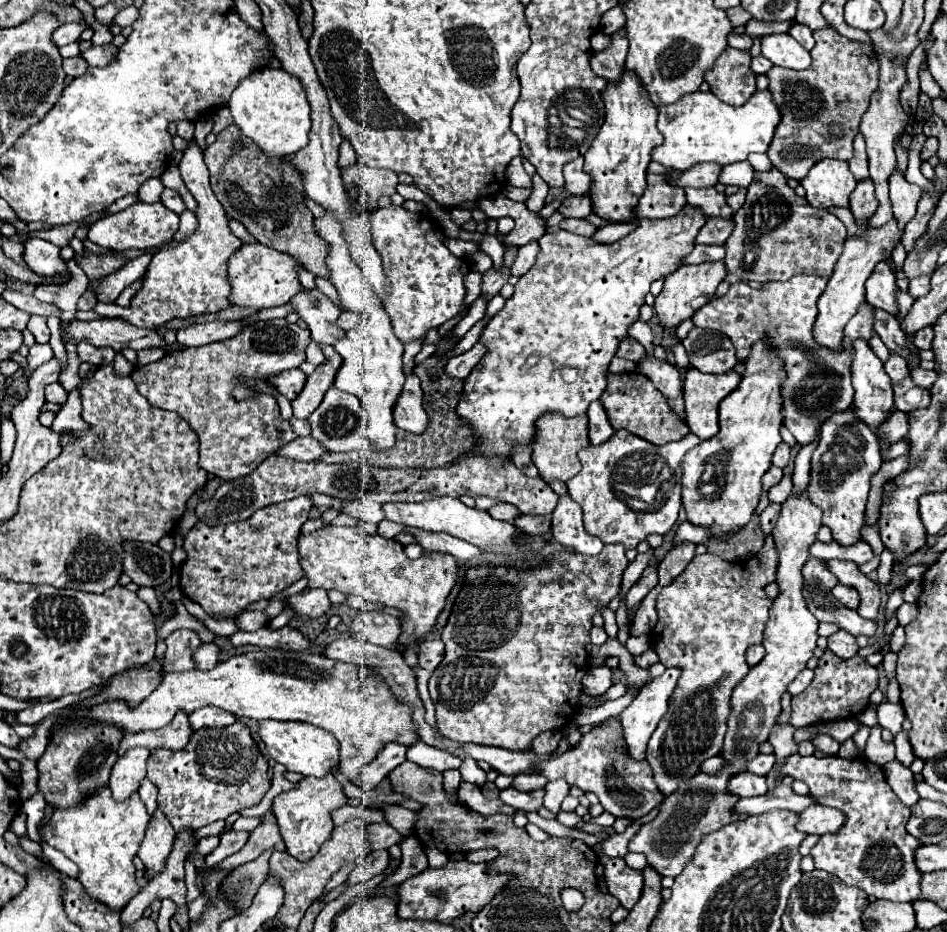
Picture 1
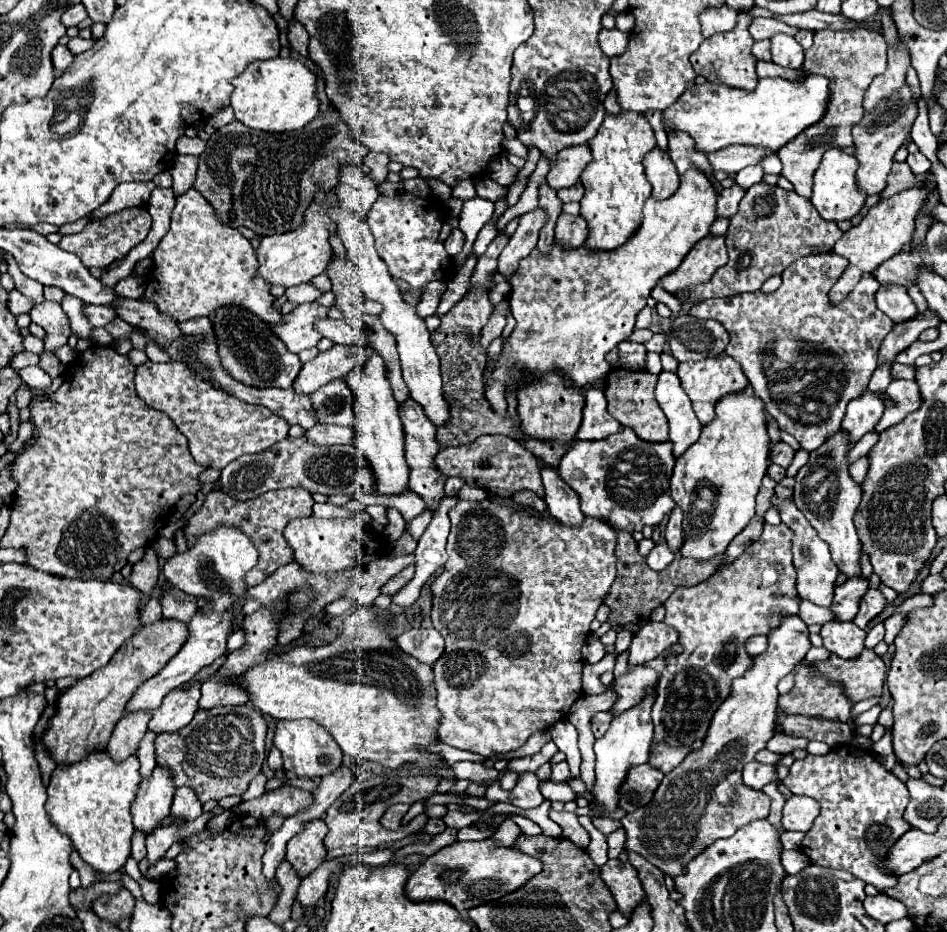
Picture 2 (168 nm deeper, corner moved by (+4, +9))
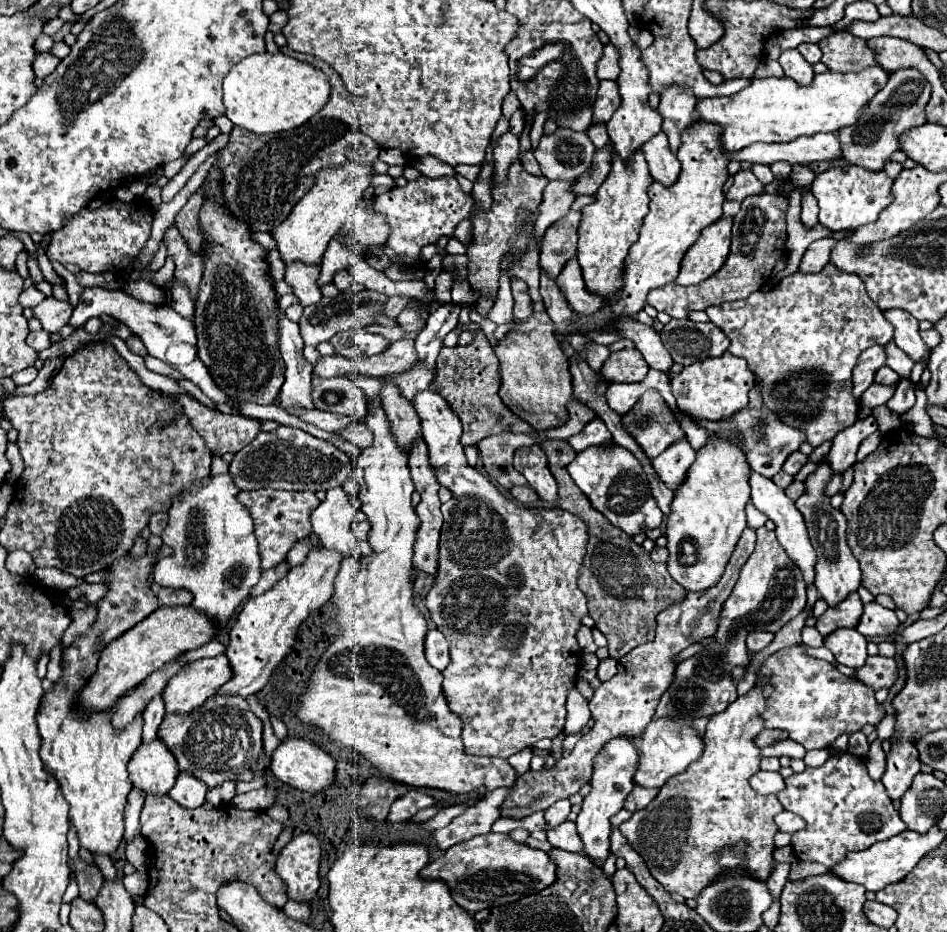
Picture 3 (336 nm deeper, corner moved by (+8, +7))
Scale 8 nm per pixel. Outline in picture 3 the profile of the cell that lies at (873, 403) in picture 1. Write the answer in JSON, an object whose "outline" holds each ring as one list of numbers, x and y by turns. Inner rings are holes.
{"outline":[[873,416,865,420,857,420,853,426,845,428,833,438,831,452,827,454,827,464,831,466,833,474,843,474,847,468,855,464,855,456,859,450,859,444,877,430,877,420]]}

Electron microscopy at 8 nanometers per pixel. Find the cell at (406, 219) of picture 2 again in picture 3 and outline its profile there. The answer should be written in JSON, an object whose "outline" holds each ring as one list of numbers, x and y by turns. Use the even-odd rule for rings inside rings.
{"outline":[[419,176,419,180,407,182,405,188,391,188,385,194,375,196,373,208,387,216,391,226,387,246,399,252,403,264,419,262,419,250,429,244,437,242,441,236,453,236,457,224,471,214,473,196,463,192,459,182,453,176,443,178,427,178]]}

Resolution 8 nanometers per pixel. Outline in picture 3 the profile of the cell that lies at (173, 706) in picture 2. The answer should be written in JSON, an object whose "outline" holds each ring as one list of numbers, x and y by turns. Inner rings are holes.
{"outline":[[225,654,193,662,191,670,183,670,183,674,175,674,175,678,167,682,163,690,167,714,191,712,229,680,231,680,231,664]]}

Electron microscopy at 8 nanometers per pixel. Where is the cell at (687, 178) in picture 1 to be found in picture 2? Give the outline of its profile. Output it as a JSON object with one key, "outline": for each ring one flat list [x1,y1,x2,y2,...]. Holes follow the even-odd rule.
{"outline":[[727,146,719,152,707,154,709,164,713,170,723,170,727,174,735,174,741,168,749,164,757,164,759,158,769,154,765,148,755,148,755,146]]}

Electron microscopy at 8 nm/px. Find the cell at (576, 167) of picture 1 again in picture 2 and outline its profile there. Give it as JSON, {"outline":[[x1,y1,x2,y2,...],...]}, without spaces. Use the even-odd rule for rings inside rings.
{"outline":[[587,144,583,146,569,146,569,148,563,148,559,154,557,154,557,162,555,162,555,168,549,170,547,174,547,184,553,188,553,190,561,190,561,188,569,188,573,186,583,168,591,162,591,150]]}

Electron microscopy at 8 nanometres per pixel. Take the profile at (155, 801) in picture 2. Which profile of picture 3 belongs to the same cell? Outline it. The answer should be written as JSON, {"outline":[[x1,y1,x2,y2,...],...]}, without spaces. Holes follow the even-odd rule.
{"outline":[[159,738,149,744,143,742,135,750,127,768,133,786,141,788,145,794,167,794,179,772,175,756,163,746,163,742,159,742]]}

